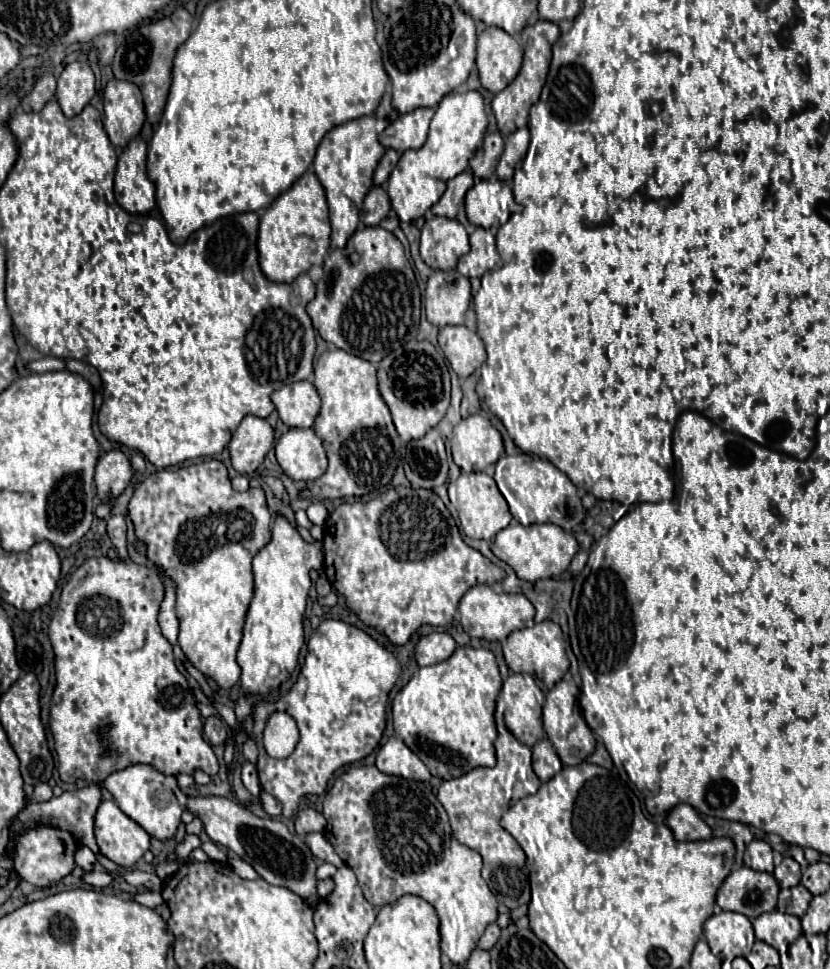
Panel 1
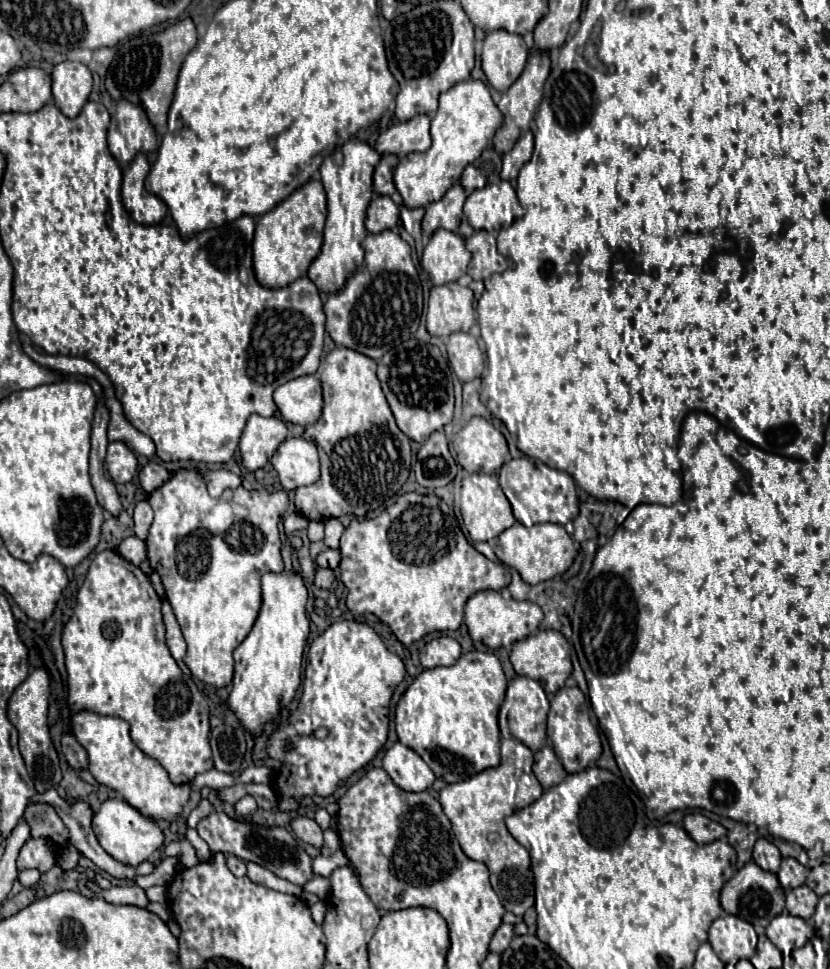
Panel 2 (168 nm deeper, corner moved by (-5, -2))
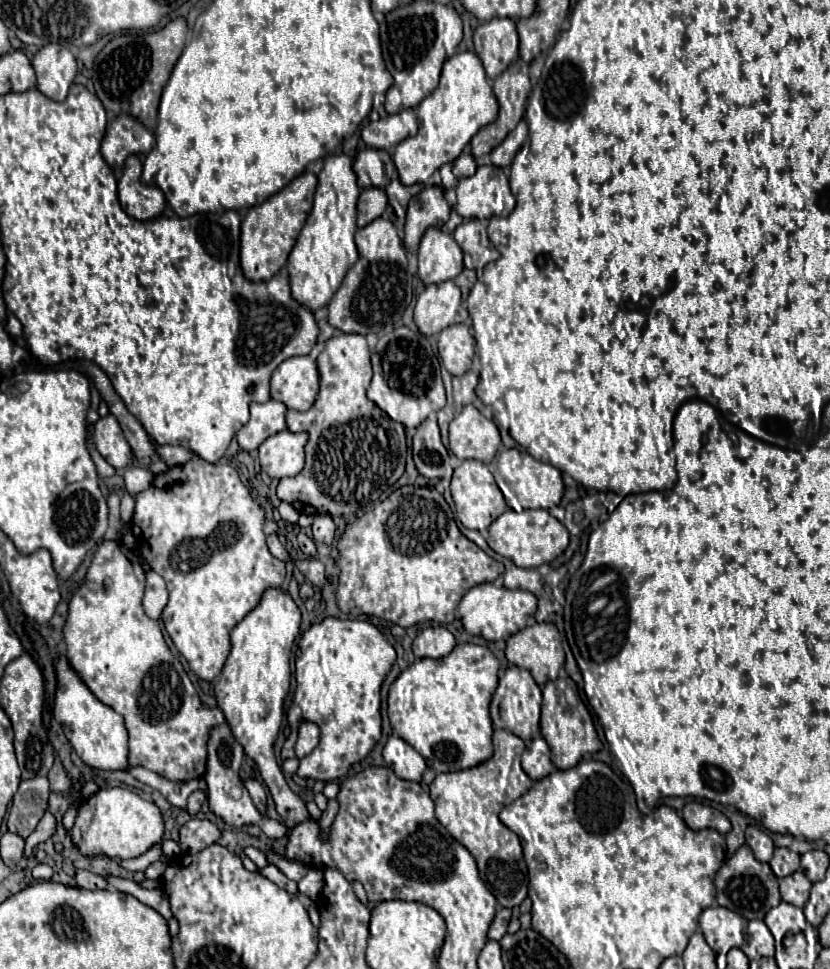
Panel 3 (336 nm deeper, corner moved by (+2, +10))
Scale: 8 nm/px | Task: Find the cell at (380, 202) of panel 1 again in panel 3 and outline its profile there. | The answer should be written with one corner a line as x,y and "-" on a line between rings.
363,188
357,202
357,226
379,218
387,208
387,194
381,188

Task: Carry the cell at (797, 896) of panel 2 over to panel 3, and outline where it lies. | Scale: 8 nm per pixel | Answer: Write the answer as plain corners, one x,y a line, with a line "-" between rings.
797,870
793,876
781,878
781,898
789,904
805,906
805,902
809,900
809,890
811,882
805,878
801,870

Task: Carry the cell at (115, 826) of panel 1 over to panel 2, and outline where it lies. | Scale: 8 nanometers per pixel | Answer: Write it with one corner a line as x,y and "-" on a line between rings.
110,798
100,806
100,810
94,814
92,828
94,828
94,834
100,842
100,846
114,860
128,864
128,866
138,866
140,862
150,860
152,854
156,850
160,850
160,846
164,844
164,834
162,834
158,822
154,818
140,814
126,800
118,800
118,798

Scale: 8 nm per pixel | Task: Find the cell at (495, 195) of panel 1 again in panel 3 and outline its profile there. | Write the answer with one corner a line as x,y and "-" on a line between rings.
479,166
477,172
465,180
459,182
457,186
457,204
455,210
463,218
491,218
511,212
516,205
516,199
513,196
508,178
504,172
495,166

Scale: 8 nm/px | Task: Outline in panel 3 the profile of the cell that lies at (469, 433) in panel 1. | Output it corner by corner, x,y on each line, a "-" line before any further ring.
465,406
449,424
449,448
459,460
475,458
489,464
502,446
493,420
485,418
475,406

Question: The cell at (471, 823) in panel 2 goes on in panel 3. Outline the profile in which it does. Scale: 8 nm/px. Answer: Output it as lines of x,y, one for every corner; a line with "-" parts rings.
499,728
493,734
493,750
491,760
479,766
437,774
429,786
429,792
435,802
437,820
475,856
481,878
495,894
497,902
505,908
513,908
519,906
527,896
529,878
519,836
499,820
499,812
503,806
523,796
533,782
521,768
521,754
525,750
525,742
521,738
509,730

